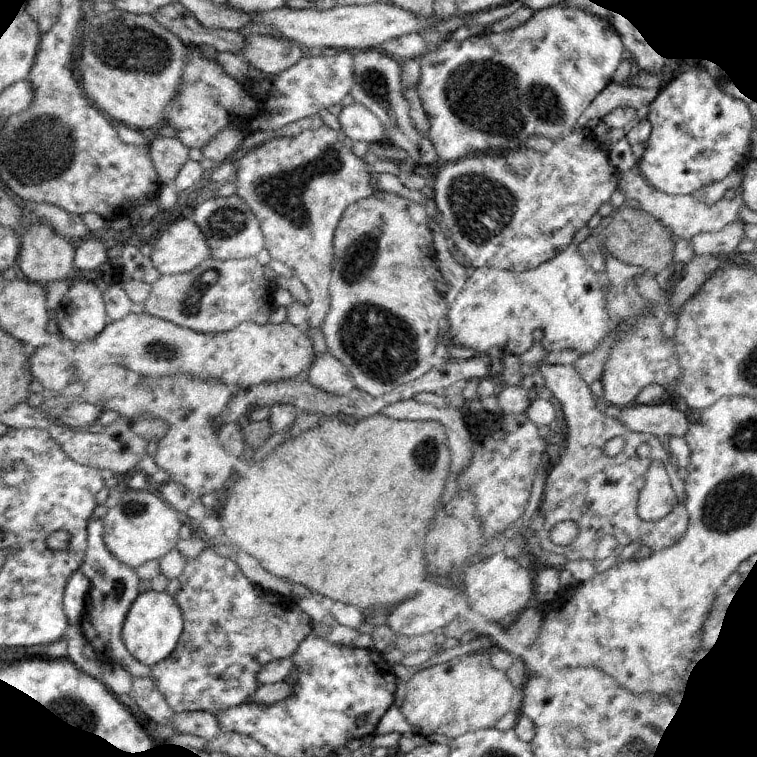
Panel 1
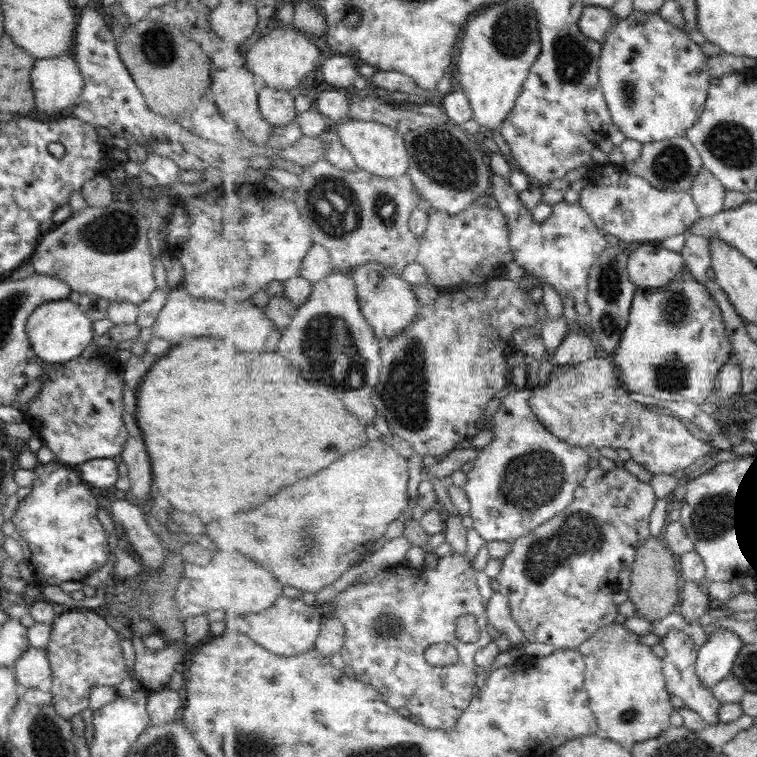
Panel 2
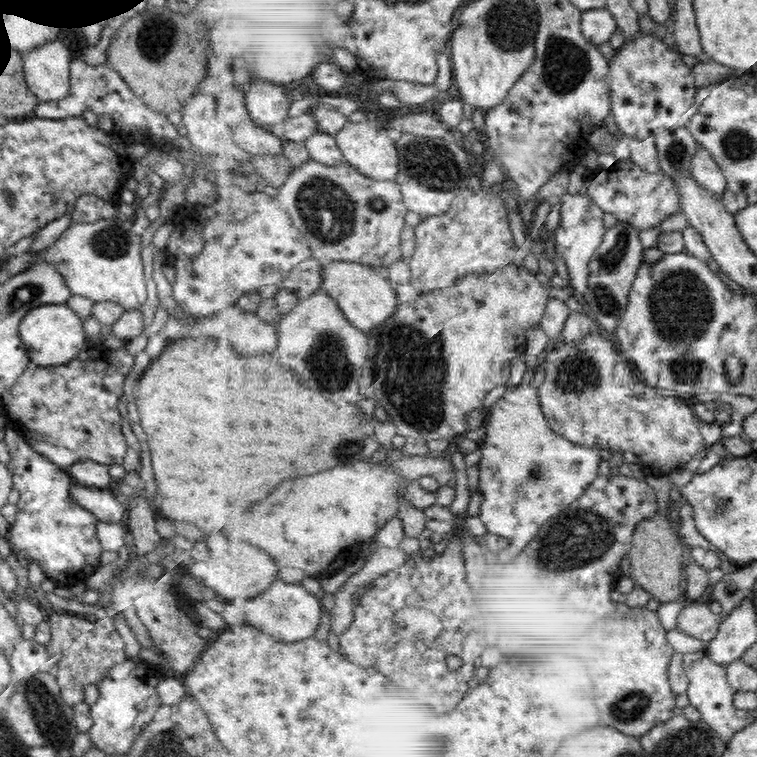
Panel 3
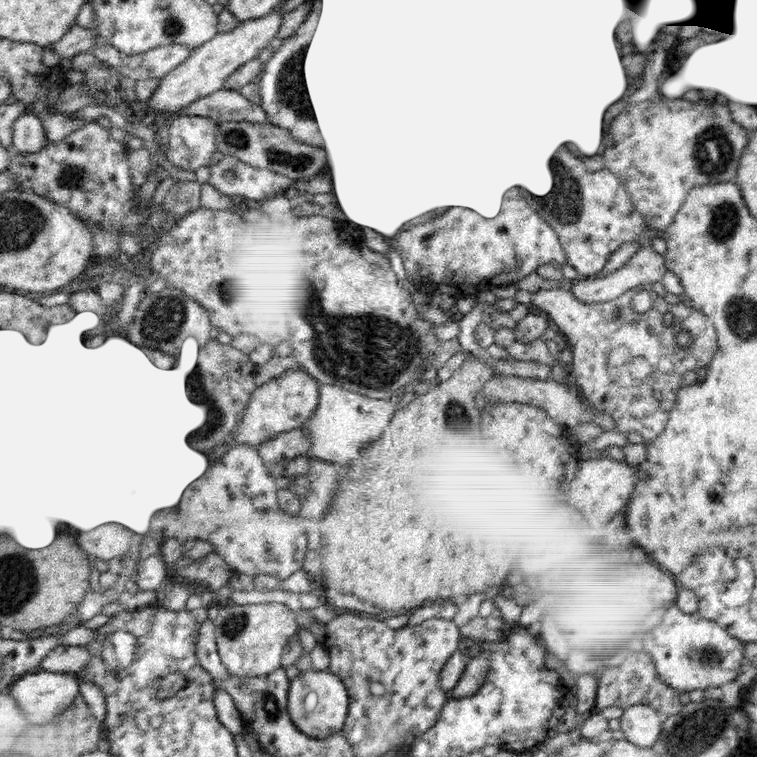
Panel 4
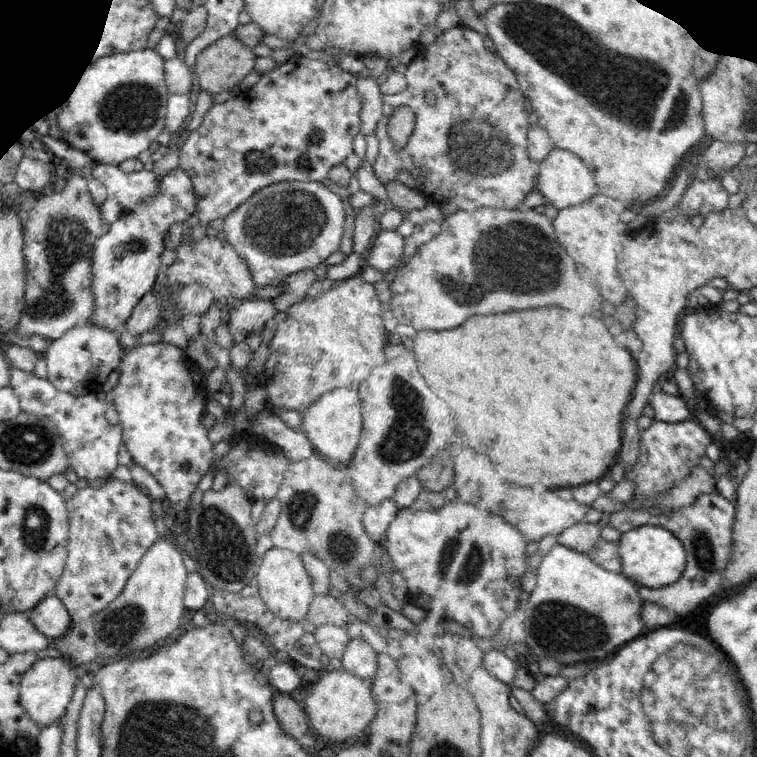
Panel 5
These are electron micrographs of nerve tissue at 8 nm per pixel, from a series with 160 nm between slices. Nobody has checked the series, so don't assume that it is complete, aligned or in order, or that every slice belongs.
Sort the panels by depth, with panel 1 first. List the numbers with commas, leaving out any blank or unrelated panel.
1, 4, 3, 2, 5

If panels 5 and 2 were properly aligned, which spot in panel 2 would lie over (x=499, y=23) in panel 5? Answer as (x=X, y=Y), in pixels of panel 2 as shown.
(x=415, y=752)

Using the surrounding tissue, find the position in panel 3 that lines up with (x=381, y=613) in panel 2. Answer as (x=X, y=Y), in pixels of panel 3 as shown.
(x=387, y=608)

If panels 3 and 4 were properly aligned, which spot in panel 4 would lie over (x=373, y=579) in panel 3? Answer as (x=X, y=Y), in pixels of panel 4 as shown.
(x=584, y=396)

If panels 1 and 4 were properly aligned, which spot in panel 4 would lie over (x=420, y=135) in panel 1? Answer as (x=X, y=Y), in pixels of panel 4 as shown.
(x=286, y=149)

